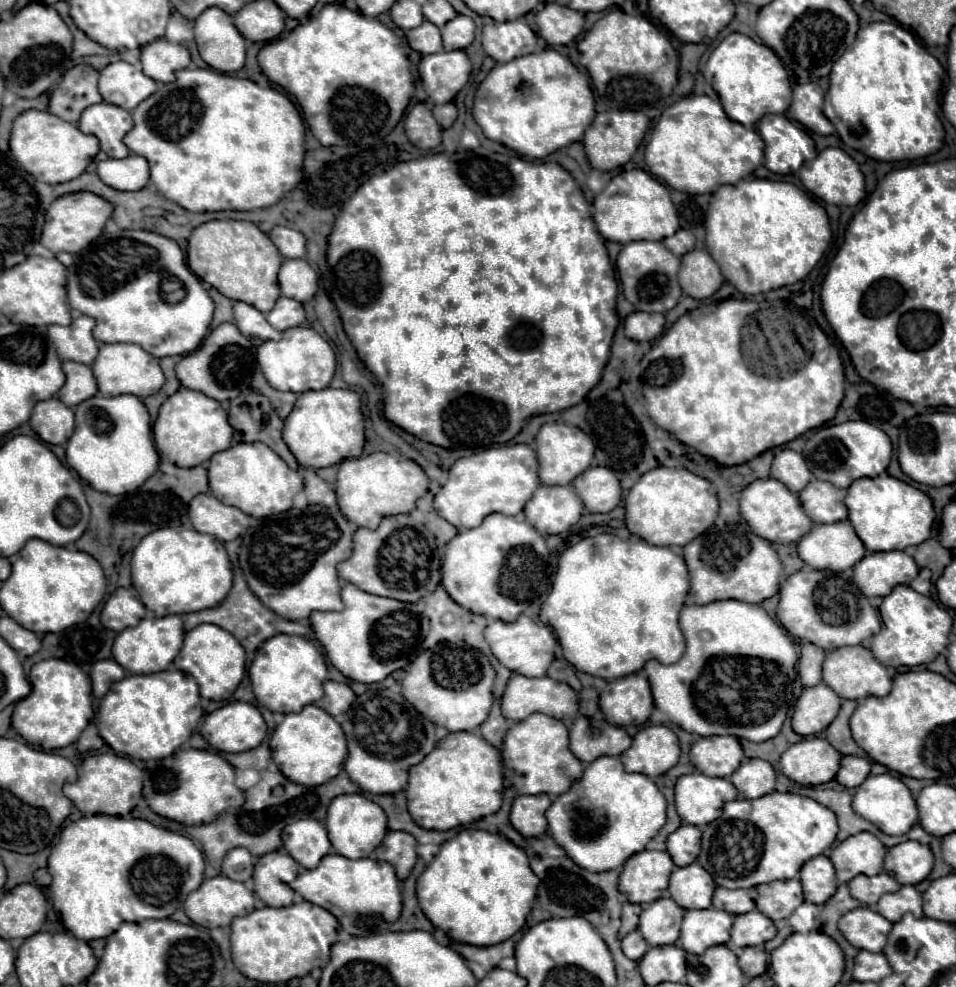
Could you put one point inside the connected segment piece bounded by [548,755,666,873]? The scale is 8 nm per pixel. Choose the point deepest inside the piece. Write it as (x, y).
(635, 810)

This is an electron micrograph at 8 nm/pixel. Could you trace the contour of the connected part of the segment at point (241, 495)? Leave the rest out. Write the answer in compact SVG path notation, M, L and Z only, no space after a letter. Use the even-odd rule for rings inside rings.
M236 443L230 449L216 453L208 465L210 491L226 505L234 505L252 517L270 517L292 507L294 495L304 487L302 475L292 471L268 445Z

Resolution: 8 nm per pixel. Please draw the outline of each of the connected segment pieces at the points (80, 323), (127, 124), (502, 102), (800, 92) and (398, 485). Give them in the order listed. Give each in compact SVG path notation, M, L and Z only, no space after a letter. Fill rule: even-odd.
M80 315L72 321L72 325L50 325L48 337L56 347L60 361L78 361L90 365L98 355L98 343L92 337L94 319Z
M98 103L90 105L84 109L78 127L82 133L96 135L100 141L100 149L112 157L112 159L122 159L128 157L130 151L122 143L124 135L132 129L132 113L110 105L110 103Z
M554 49L498 63L480 83L472 113L488 139L530 159L544 159L570 143L582 141L582 133L594 123L596 115L588 77Z
M806 83L796 85L792 103L790 103L790 115L802 123L806 129L818 135L832 135L836 133L834 125L824 117L822 113L824 105L824 91L818 83Z
M372 453L366 457L346 459L340 463L336 479L336 495L342 515L360 527L376 529L382 517L410 513L416 501L426 495L428 477L418 463L400 453Z

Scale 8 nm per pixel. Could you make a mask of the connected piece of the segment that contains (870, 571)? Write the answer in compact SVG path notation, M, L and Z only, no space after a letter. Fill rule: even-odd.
M906 551L866 553L866 557L854 565L854 583L866 597L886 597L896 585L908 585L918 571L914 557Z

